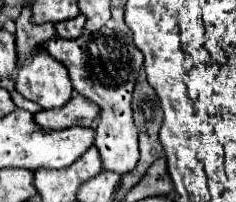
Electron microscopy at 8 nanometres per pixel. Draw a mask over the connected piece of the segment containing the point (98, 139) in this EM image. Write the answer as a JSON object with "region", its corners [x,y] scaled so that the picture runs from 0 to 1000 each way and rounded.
{"region":[[[436,129],[403,168],[343,168],[326,198],[233,178],[191,218],[191,238],[225,287],[275,317],[292,376],[309,386],[309,436],[428,535],[403,634],[403,723],[419,733],[436,832],[504,851],[513,871],[555,851],[589,792],[581,634],[555,574],[555,455],[606,327],[606,267],[589,257],[589,238],[538,178],[521,208],[521,188],[453,129]]]}

